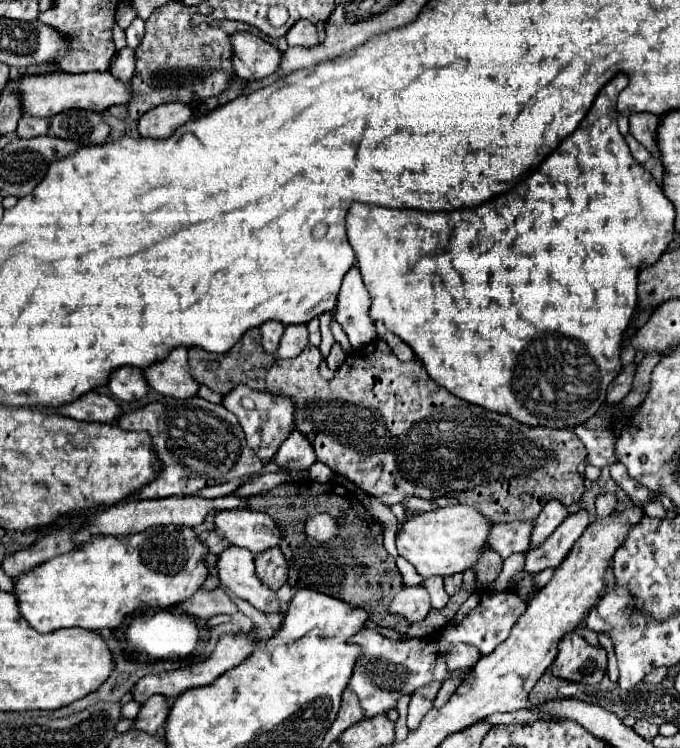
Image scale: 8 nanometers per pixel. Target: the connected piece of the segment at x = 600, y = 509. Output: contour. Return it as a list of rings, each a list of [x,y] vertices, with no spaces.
[[[603,492],[597,496],[597,518],[605,518],[609,516],[615,508],[617,508],[617,502],[619,502],[619,496],[615,492]]]

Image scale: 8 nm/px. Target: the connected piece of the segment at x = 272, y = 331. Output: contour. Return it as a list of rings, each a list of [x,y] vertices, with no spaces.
[[[271,320],[271,322],[261,326],[261,334],[263,334],[261,344],[263,344],[265,352],[269,352],[269,354],[277,352],[277,346],[279,346],[279,340],[281,340],[283,332],[285,332],[285,324],[281,324],[281,322]]]

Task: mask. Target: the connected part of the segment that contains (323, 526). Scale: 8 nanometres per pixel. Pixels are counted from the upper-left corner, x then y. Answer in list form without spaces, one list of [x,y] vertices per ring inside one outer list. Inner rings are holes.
[[[317,514],[305,522],[307,536],[321,540],[321,542],[331,542],[337,538],[337,524],[329,514]]]

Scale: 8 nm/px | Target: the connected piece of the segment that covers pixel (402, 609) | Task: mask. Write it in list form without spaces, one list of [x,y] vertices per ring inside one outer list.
[[[405,586],[399,594],[395,594],[389,604],[389,612],[407,618],[409,622],[425,620],[431,612],[431,598],[423,586]]]

